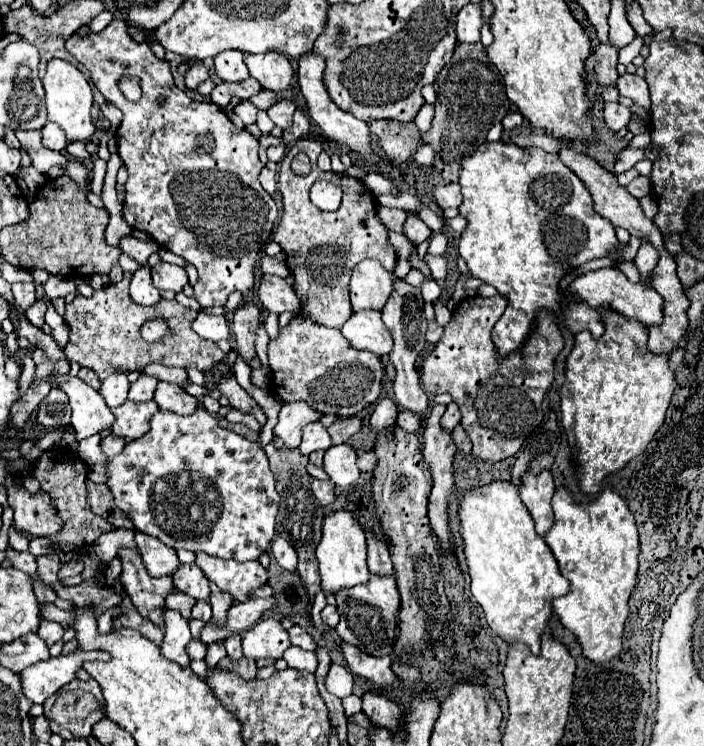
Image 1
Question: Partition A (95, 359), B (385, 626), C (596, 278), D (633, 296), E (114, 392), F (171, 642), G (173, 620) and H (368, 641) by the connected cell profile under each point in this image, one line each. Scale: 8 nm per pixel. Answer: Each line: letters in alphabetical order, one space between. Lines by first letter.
A
B H
C D
E
F G

